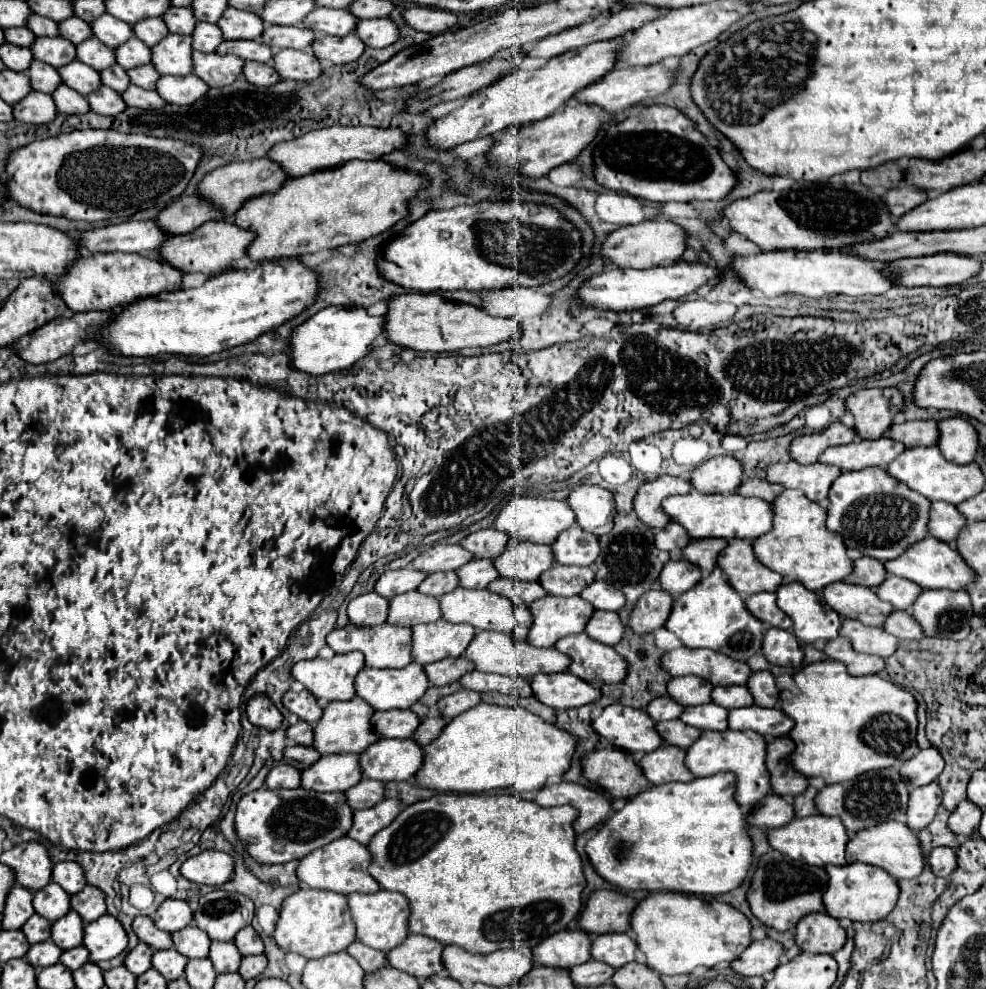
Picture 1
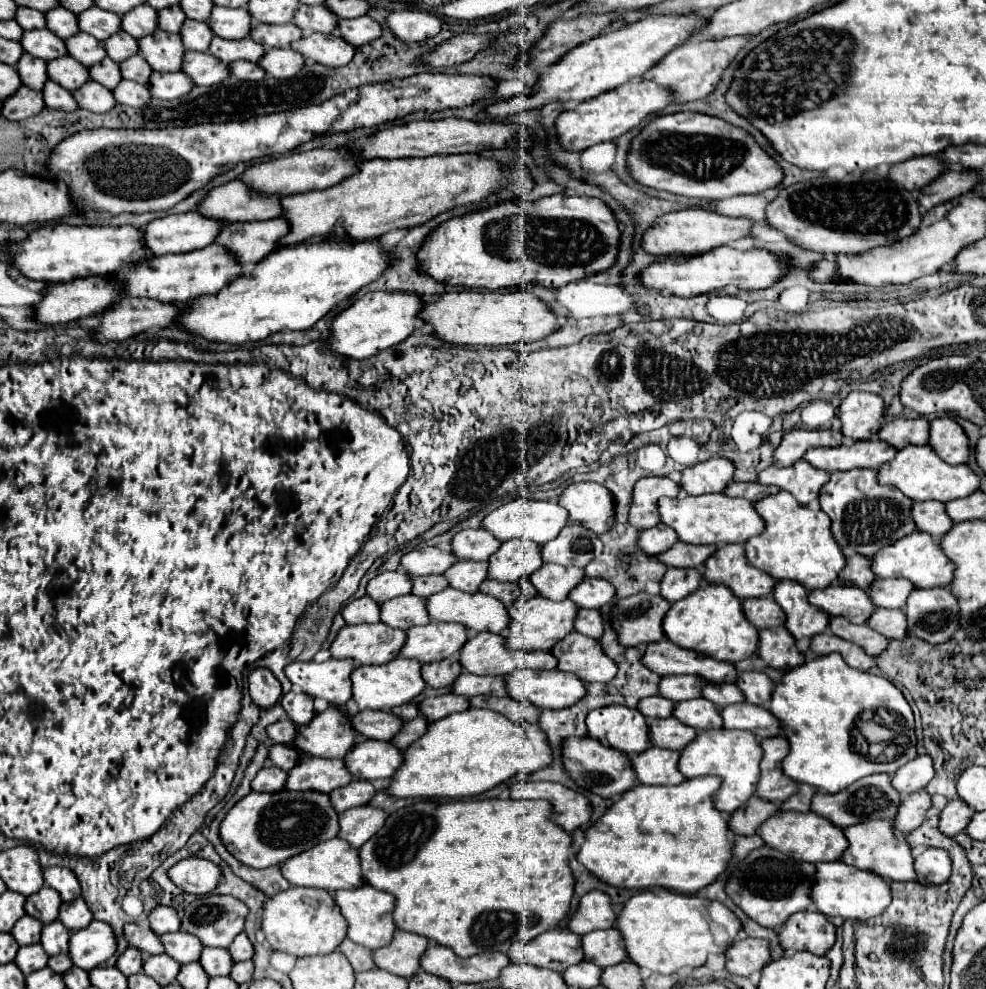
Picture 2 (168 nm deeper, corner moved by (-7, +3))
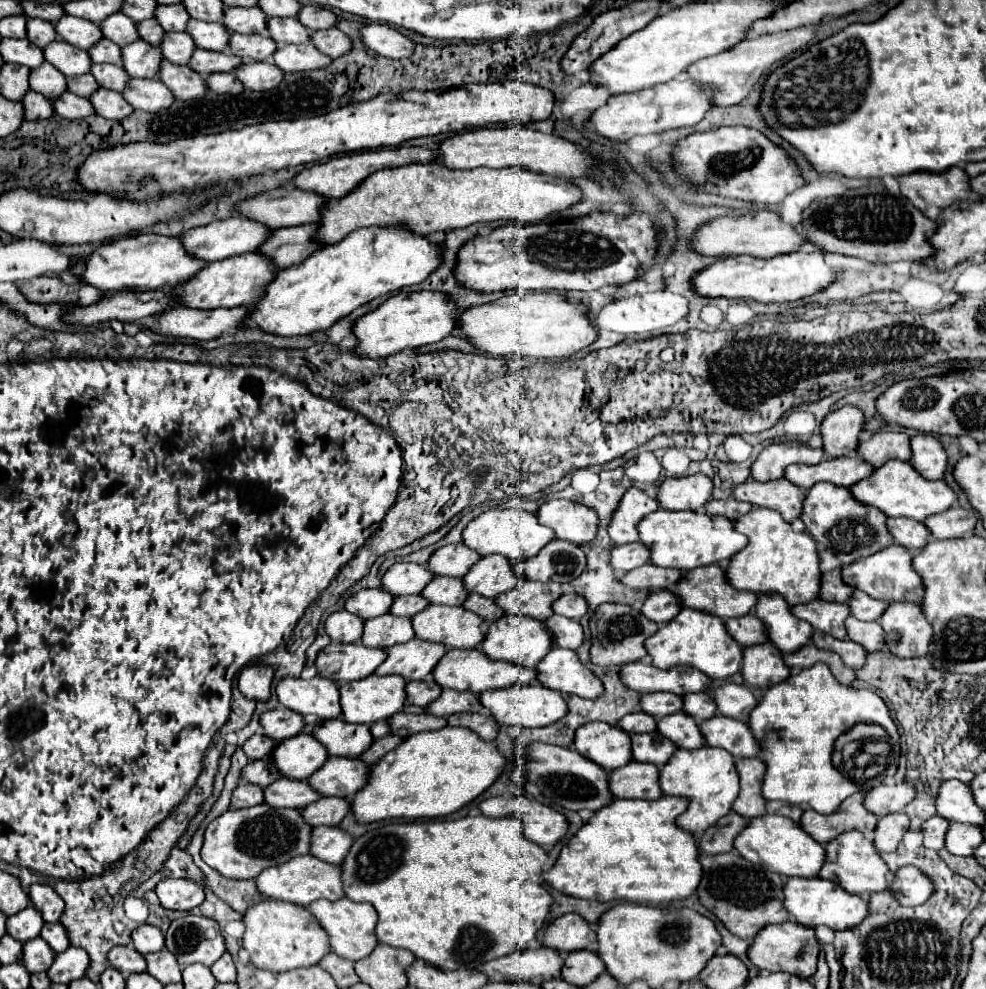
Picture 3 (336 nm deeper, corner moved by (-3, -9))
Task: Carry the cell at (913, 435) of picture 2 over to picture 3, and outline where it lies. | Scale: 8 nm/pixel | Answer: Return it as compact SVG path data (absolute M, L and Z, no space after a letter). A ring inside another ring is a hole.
M878 431L868 441L858 445L858 457L872 467L882 467L890 459L910 459L910 435Z

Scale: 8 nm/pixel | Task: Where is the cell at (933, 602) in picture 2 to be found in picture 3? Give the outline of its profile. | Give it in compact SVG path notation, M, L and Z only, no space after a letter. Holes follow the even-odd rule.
M916 603L888 605L880 617L884 641L896 657L924 657L930 645L930 623L922 617L922 607Z

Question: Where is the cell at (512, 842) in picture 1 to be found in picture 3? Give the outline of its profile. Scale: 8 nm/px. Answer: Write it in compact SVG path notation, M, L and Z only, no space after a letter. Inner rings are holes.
M484 815L478 817L464 817L464 819L454 819L454 821L442 821L442 819L430 819L430 821L406 821L406 823L388 823L382 825L374 831L364 833L362 837L354 839L346 859L342 861L342 887L344 887L344 895L350 901L368 901L374 905L374 909L378 911L378 923L376 923L376 935L378 941L390 947L398 947L398 949L408 949L416 955L416 959L422 961L430 961L428 965L434 965L438 969L448 969L448 971L456 971L456 969L478 969L482 963L492 961L496 957L504 957L510 955L518 949L524 949L538 933L538 929L544 925L550 905L552 905L552 897L550 893L542 887L542 865L546 863L546 853L540 845L534 845L532 841L528 841L522 833L522 825L518 819L514 817L504 817L504 819L490 819Z

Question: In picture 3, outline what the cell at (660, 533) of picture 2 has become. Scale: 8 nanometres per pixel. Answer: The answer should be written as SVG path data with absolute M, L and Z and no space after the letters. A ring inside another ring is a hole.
M640 541L628 545L616 545L614 549L610 549L610 565L620 573L636 569L644 563L646 563L646 549L642 549Z

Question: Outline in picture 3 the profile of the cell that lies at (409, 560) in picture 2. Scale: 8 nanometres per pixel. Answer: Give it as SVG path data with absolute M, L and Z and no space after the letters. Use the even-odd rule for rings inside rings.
M396 563L382 577L382 589L390 595L418 595L432 581L426 567L416 563Z

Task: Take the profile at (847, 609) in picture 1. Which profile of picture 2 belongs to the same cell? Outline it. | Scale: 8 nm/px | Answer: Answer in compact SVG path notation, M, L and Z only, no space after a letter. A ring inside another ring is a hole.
M830 585L826 589L816 589L810 593L810 601L814 601L814 605L826 611L828 615L842 615L854 623L866 623L876 609L870 595L854 585L848 587Z

